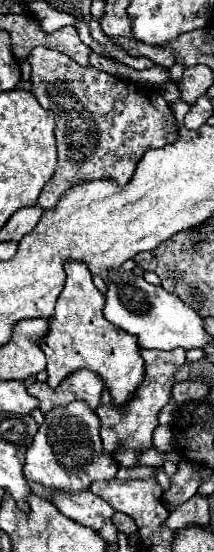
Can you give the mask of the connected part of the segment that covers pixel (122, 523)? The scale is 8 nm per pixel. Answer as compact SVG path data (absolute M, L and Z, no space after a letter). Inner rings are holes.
M116 512L116 514L112 516L112 522L114 522L114 526L116 526L120 532L124 532L126 536L130 536L130 534L134 534L134 532L138 530L136 524L134 524L134 520L132 520L130 516L122 514L122 512Z

